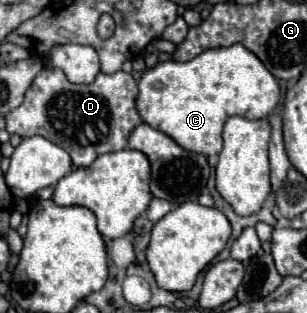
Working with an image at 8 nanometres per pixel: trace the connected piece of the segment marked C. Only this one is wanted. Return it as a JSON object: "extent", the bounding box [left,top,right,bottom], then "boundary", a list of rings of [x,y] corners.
{"extent":[137,44,281,156],"boundary":[[[233,44],[229,48],[209,48],[189,62],[165,60],[143,72],[137,110],[149,126],[171,136],[181,148],[211,156],[221,152],[221,130],[229,116],[267,118],[279,98],[281,88],[265,64],[243,44]]]}

